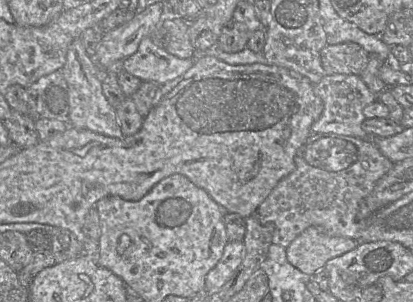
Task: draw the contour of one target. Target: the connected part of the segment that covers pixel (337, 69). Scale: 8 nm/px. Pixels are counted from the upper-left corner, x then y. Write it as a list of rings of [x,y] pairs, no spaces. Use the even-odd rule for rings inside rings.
[[[345,42],[326,45],[320,52],[326,75],[358,75],[365,70],[370,55],[358,44]]]

